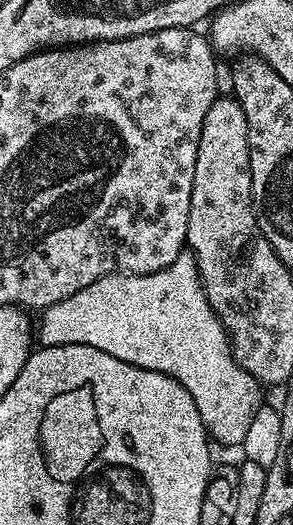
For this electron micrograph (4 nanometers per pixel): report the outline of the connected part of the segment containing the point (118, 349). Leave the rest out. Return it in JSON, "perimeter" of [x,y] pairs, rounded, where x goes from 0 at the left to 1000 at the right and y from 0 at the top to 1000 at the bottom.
{"perimeter":[[[625,480],[614,488],[601,488],[601,495],[587,495],[587,503],[573,503],[573,510],[560,510],[546,518],[362,522],[348,530],[331,530],[314,541],[300,541],[300,549],[273,549],[273,556],[259,556],[232,571],[205,571],[191,579],[157,585],[140,592],[137,606],[143,606],[143,615],[133,621],[126,615],[123,644],[126,650],[133,644],[133,653],[143,659],[287,655],[300,663],[341,663],[341,670],[369,670],[369,678],[396,678],[396,686],[423,686],[437,693],[464,693],[478,701],[505,701],[519,709],[546,709],[560,716],[587,716],[618,735],[642,739],[642,754],[655,754],[655,762],[669,762],[669,785],[683,785],[689,804],[703,810],[703,825],[734,844],[761,842],[771,850],[823,851],[867,787],[898,771],[901,760],[891,758],[898,737],[846,709],[833,709],[819,701],[819,693],[799,682],[799,672],[785,669],[785,644],[775,640],[768,625],[751,617],[737,594],[724,594],[724,587],[710,579],[710,564],[689,547],[686,530],[676,526],[676,505],[662,499],[659,484],[645,480]]]}

